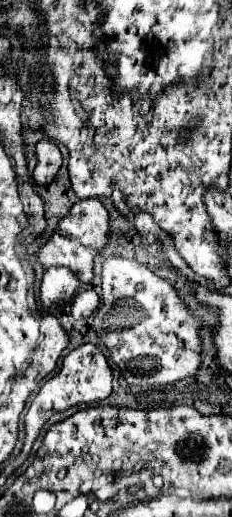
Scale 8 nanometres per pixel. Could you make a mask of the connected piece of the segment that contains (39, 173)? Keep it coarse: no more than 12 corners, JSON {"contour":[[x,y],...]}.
{"contour":[[50,140],[36,144],[38,164],[32,172],[36,186],[54,180],[62,152]]}

